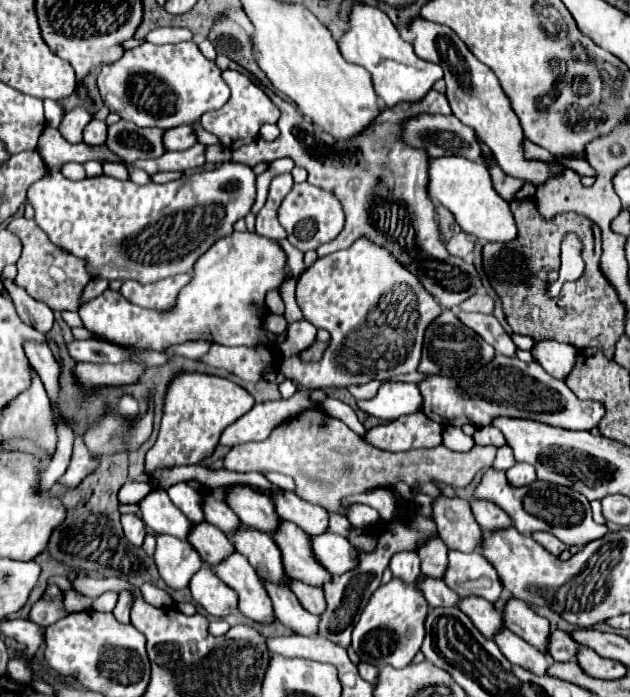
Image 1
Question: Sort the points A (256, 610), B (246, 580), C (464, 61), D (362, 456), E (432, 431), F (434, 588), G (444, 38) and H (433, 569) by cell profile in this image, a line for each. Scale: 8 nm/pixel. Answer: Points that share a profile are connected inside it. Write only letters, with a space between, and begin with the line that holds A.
A B
C G
D
E
F
H

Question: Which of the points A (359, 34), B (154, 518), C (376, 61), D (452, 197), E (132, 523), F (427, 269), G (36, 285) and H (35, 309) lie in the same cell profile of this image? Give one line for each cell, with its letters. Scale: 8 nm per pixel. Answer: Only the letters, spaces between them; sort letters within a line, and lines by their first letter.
A C
B
D
E
F
G
H

